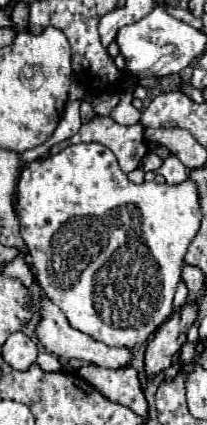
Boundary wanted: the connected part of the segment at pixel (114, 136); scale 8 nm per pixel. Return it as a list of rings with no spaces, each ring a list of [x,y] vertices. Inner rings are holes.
[[[96,115],[90,123],[82,125],[74,137],[54,145],[50,149],[50,155],[60,153],[68,145],[90,143],[90,141],[96,141],[96,143],[102,143],[104,147],[108,147],[116,155],[120,169],[124,173],[138,169],[142,157],[148,153],[148,145],[144,141],[144,127],[140,127],[140,123],[126,127],[126,125],[112,121],[110,117]]]

